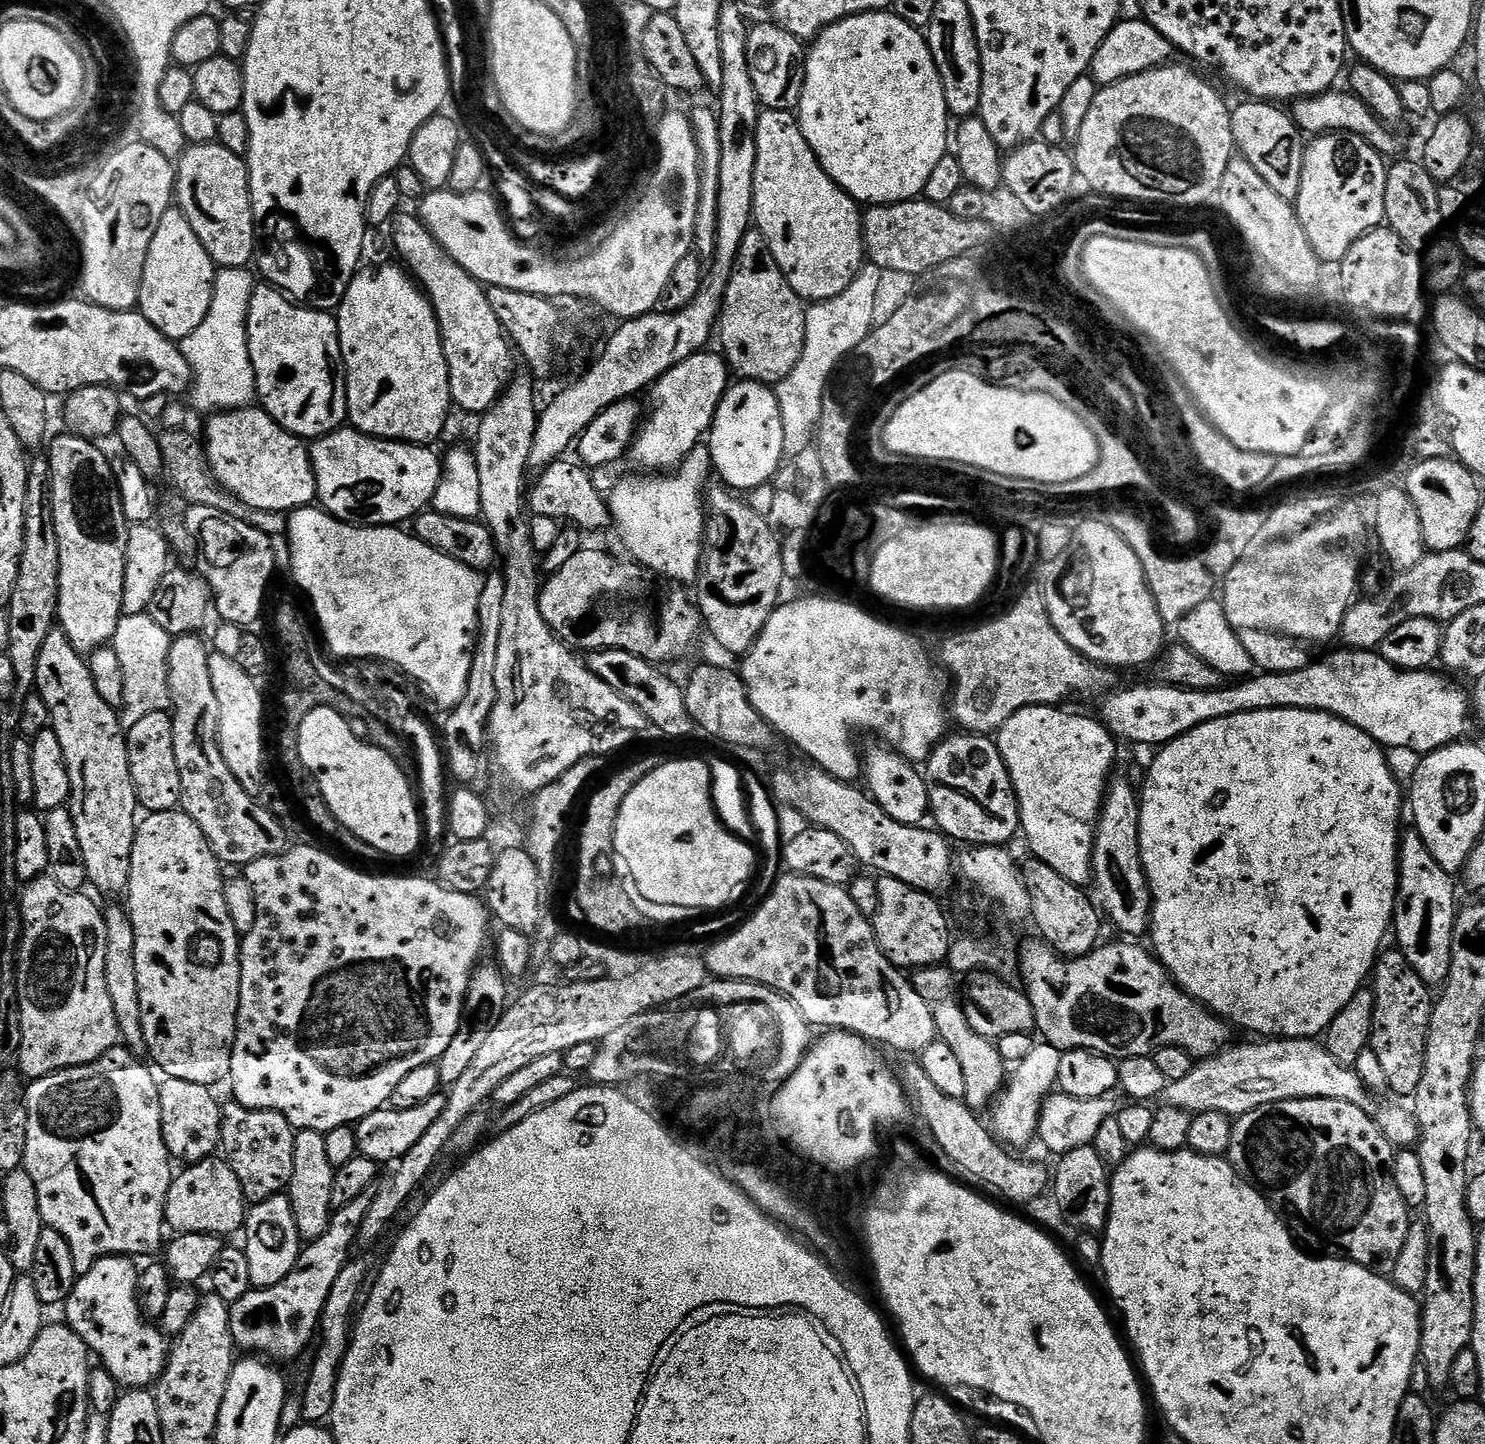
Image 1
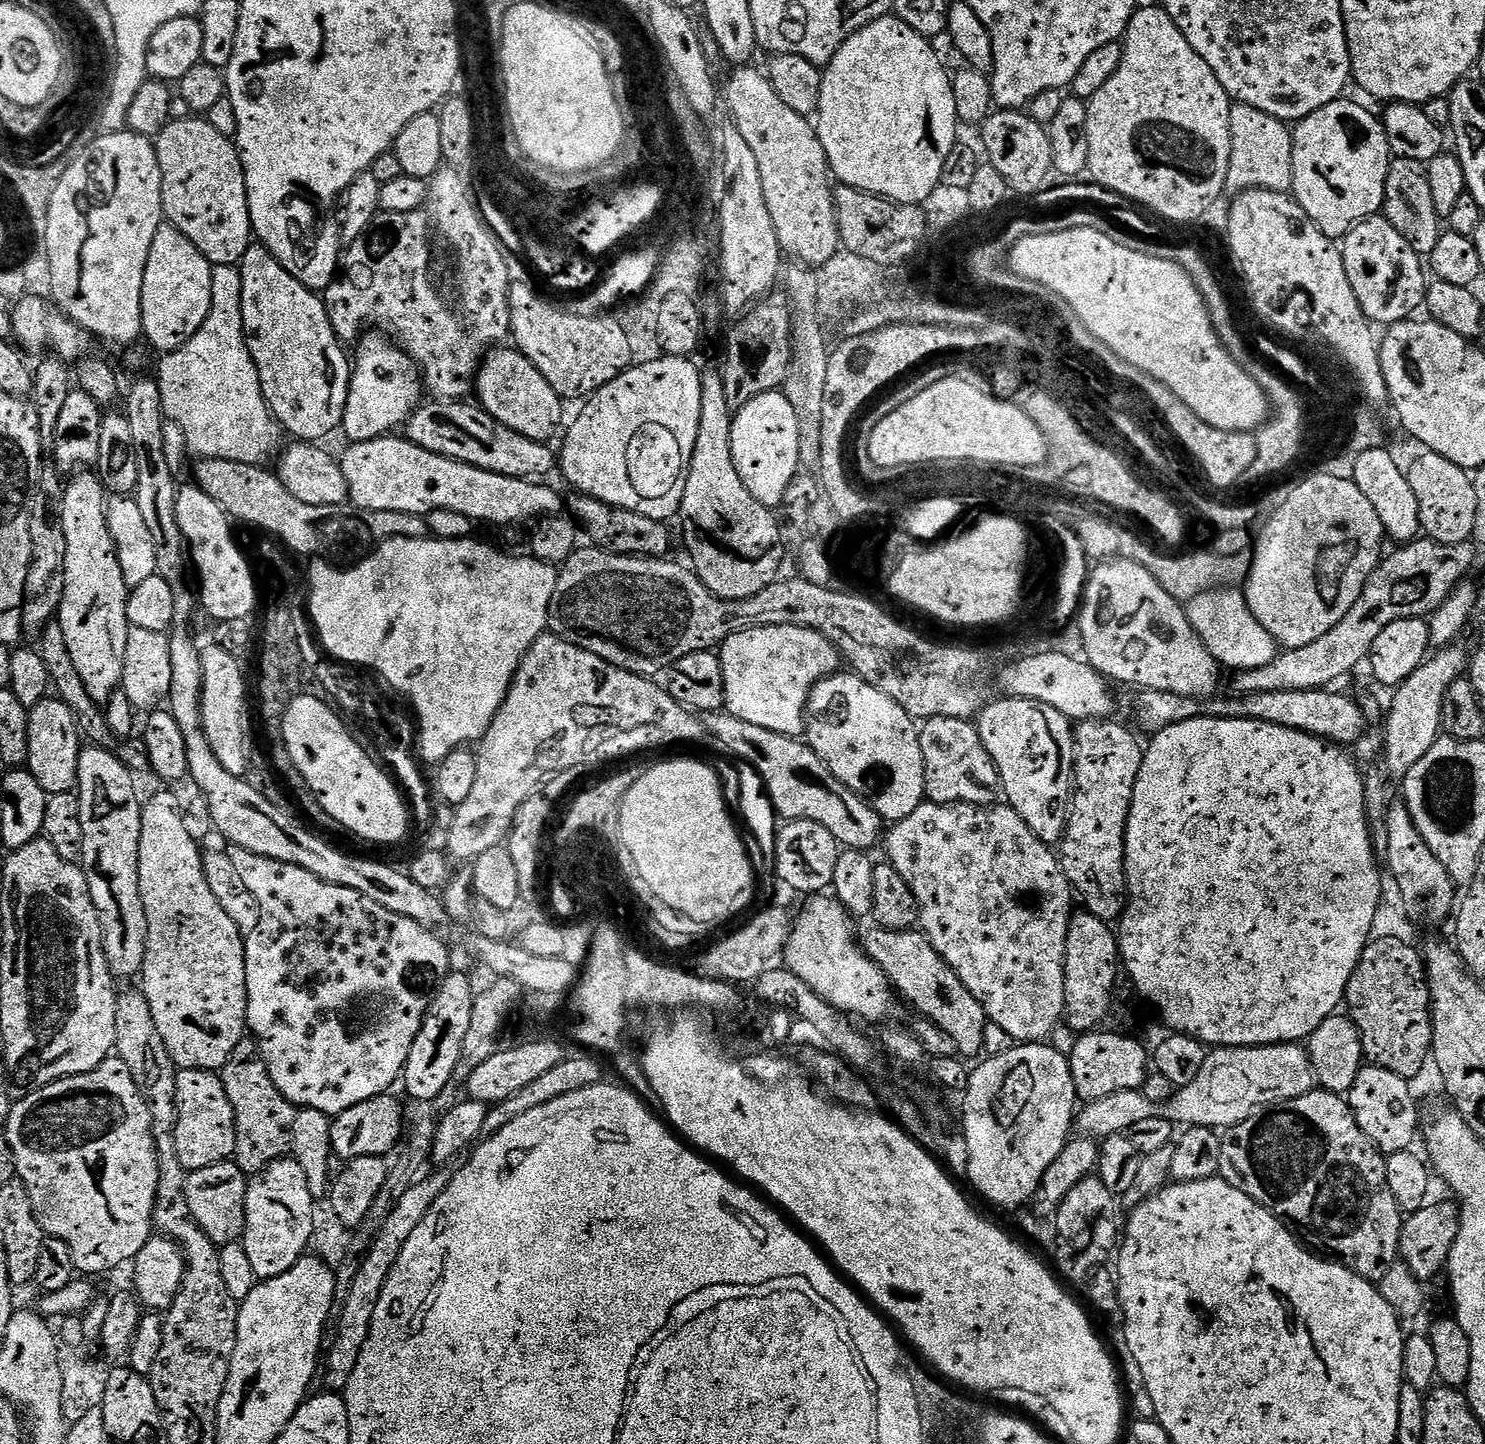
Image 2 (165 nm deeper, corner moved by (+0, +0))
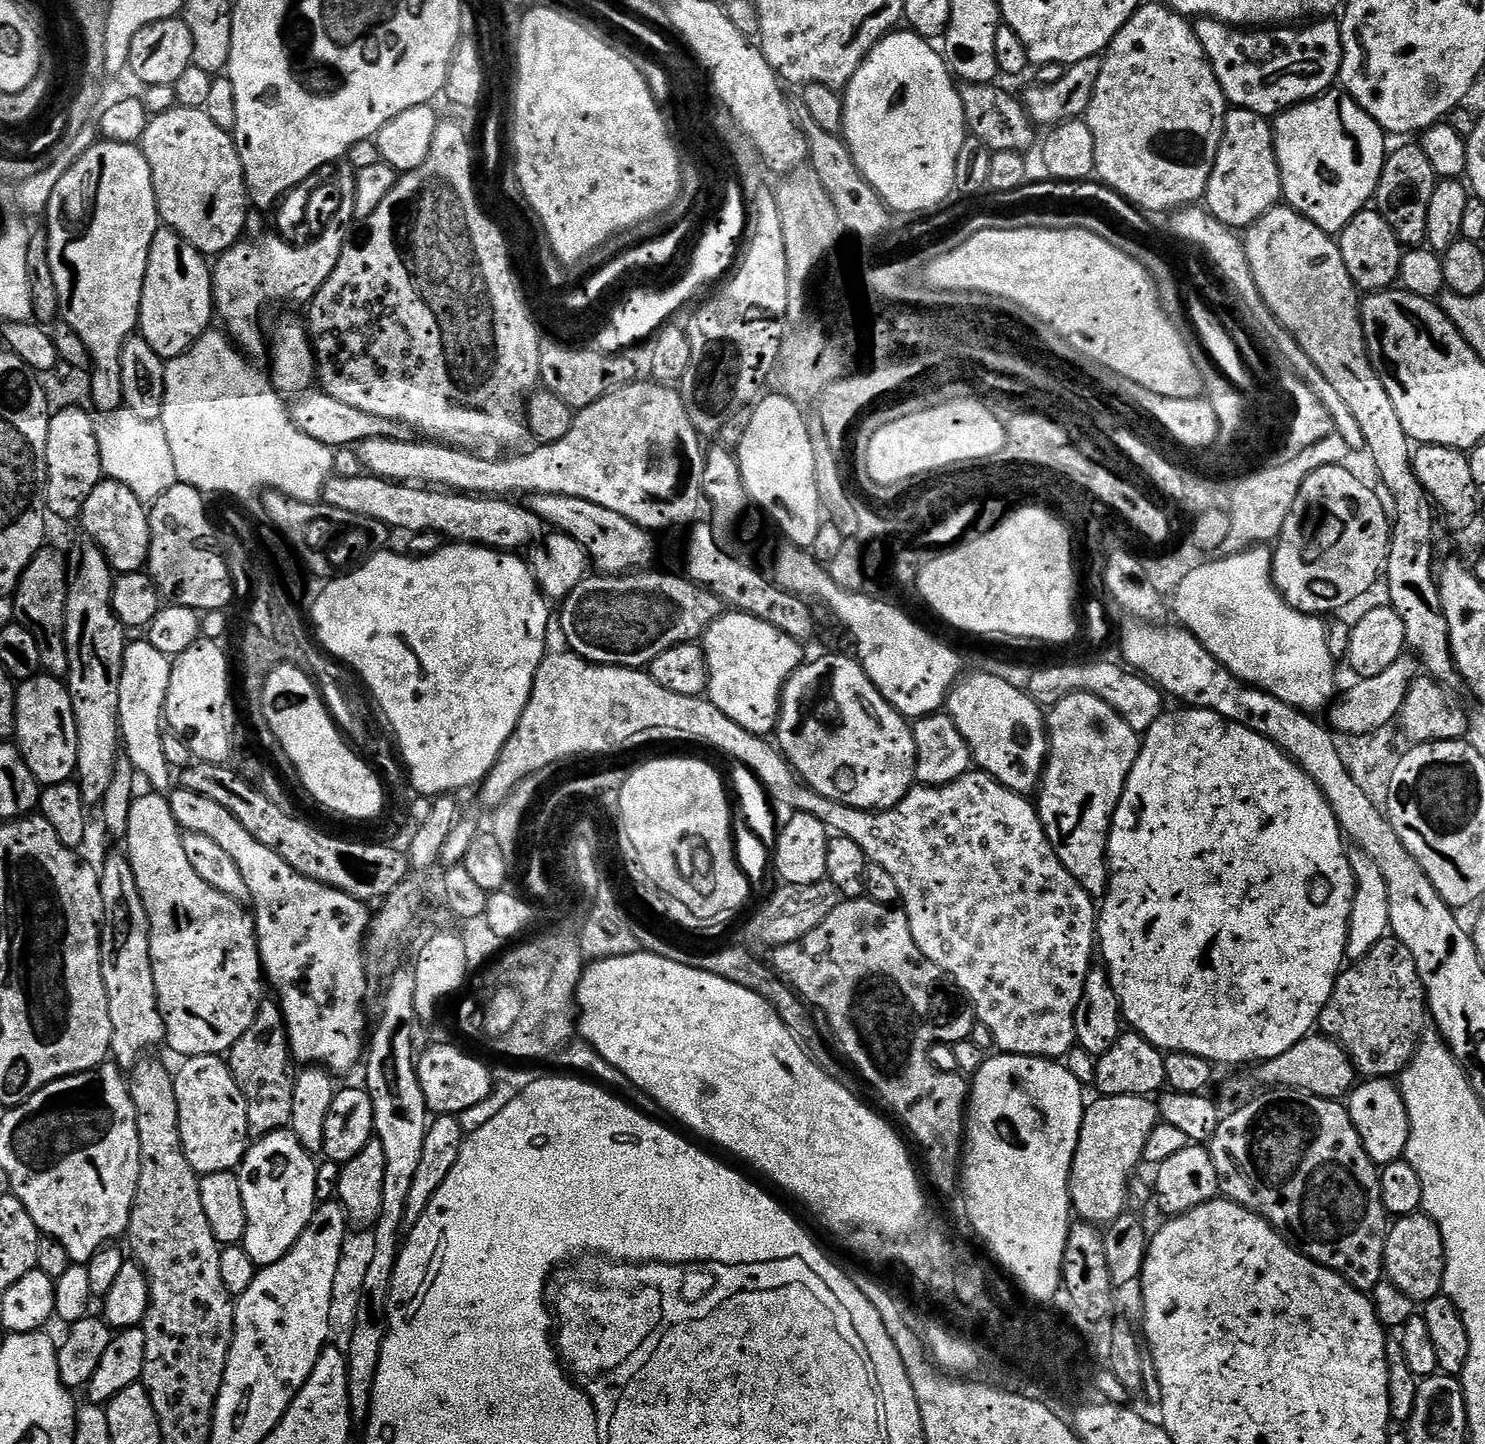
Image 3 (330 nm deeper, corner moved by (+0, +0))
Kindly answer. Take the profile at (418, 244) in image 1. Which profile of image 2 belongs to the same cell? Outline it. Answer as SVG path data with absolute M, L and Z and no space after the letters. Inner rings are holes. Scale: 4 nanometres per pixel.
M497 346L480 361L480 371L474 381L474 396L480 407L502 422L502 426L510 426L510 430L531 440L545 442L551 441L565 407L550 382L546 382L540 371L512 346Z

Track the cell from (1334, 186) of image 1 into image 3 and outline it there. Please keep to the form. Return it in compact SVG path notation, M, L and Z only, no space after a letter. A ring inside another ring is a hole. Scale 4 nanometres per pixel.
M1329 90L1314 100L1306 100L1303 104L1286 109L1275 117L1272 133L1276 139L1283 199L1289 208L1299 212L1322 231L1339 234L1357 214L1369 207L1384 169L1386 133L1380 123L1347 92Z

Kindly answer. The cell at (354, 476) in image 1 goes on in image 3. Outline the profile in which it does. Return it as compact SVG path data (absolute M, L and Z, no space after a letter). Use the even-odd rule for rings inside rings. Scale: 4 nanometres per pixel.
M538 492L527 497L526 506L538 514L538 518L549 529L566 533L574 538L574 542L578 542L578 546L585 548L597 573L622 576L644 570L656 556L656 544L652 541L653 533L649 529L630 522L630 518L615 510L598 506L598 502L586 502L586 498L570 498L566 494Z

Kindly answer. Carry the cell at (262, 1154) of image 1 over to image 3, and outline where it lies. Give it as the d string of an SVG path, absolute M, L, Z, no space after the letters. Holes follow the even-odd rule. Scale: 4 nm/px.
M275 999L261 1000L258 1014L254 1014L254 1022L250 1022L250 1030L246 1030L246 1034L242 1034L238 1042L234 1042L234 1046L226 1054L226 1059L229 1070L234 1074L234 1082L238 1082L238 1090L242 1090L242 1098L246 1098L248 1103L249 1129L257 1137L287 1129L291 1122L296 1076L294 1069L292 1070L294 1061L292 1051L288 1048L288 1031L284 1025L284 1015Z

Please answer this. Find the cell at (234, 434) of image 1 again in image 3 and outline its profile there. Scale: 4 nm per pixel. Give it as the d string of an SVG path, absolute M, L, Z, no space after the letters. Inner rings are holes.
M333 475L324 487L323 503L350 514L374 518L394 530L401 528L405 534L434 531L452 542L482 544L497 550L527 549L541 539L546 528L538 514L531 512L523 503L511 504L512 500L508 498L457 494L451 490L433 490L428 486L413 486L407 482L384 480L381 476L363 475Z

